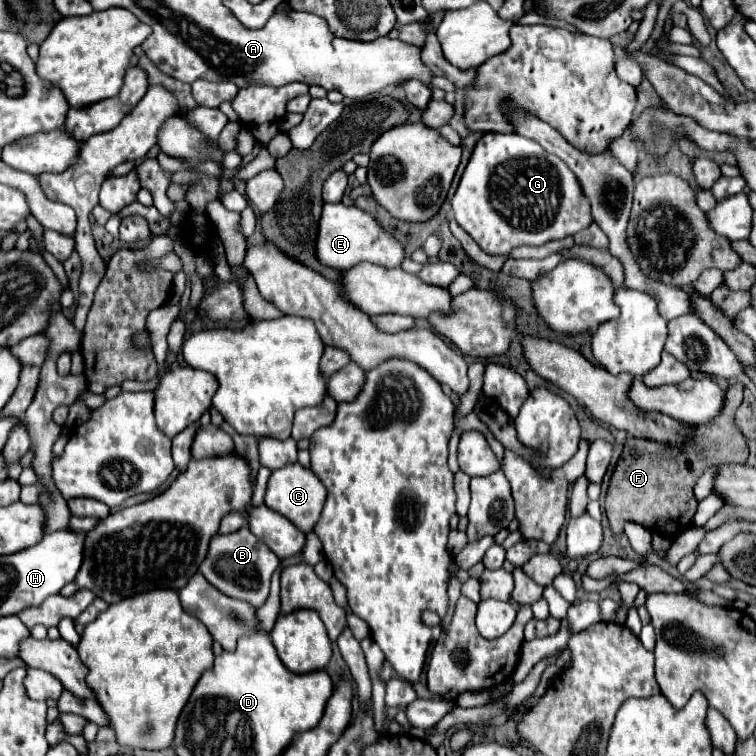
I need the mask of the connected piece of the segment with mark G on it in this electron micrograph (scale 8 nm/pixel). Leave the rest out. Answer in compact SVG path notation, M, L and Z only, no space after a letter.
M481 135L451 203L457 223L489 255L505 255L519 245L565 239L593 221L589 201L571 169L521 135Z

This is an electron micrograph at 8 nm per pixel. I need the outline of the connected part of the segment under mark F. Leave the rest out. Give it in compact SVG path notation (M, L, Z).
M729 385L729 389L725 391L723 411L711 423L695 425L695 435L691 435L691 443L687 443L687 447L673 449L649 439L627 439L605 497L605 513L613 527L613 533L623 533L623 525L627 521L639 523L645 529L657 531L667 537L677 537L679 533L689 529L697 511L693 487L701 473L711 465L745 465L747 461L747 443L743 433L735 425L735 411L741 401L743 385Z

